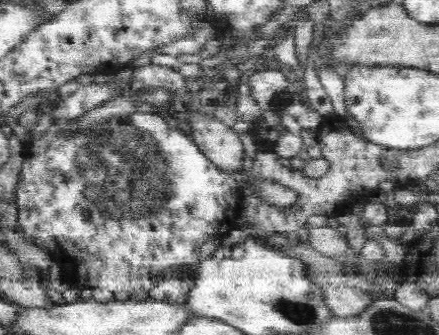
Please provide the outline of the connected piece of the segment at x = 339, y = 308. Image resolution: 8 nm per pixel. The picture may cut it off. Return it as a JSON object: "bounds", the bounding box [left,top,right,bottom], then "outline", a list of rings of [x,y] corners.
{"bounds":[326,287,375,318],"outline":[[[326,287],[326,302],[334,309],[334,316],[340,318],[354,317],[366,312],[375,301],[372,296],[356,291],[352,287]]]}

